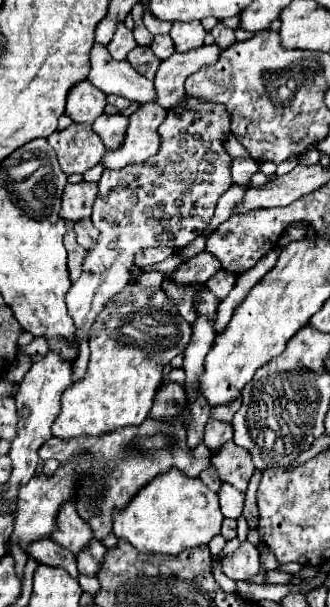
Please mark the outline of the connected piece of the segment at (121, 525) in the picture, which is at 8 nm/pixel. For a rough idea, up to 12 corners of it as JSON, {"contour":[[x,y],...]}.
{"contour":[[179,470],[115,512],[113,534],[173,554],[221,532],[219,496]]}

